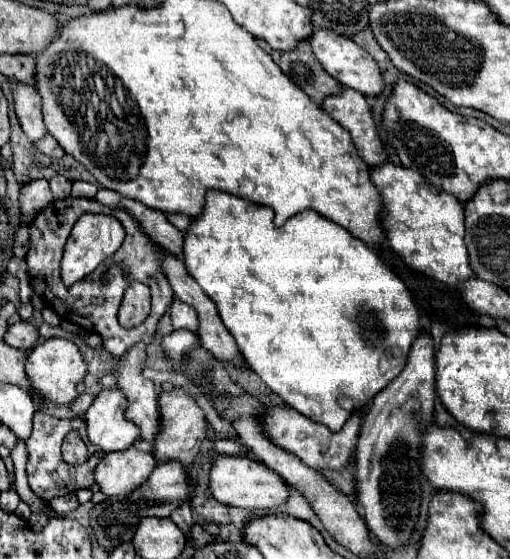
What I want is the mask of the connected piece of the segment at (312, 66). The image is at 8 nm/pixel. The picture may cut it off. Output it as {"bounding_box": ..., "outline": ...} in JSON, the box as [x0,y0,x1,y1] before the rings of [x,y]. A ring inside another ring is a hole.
{"bounding_box":[268,41,342,105],"outline":[[[302,41],[294,51],[268,51],[270,57],[278,63],[278,67],[300,85],[300,89],[316,103],[322,105],[322,101],[330,95],[336,95],[342,91],[342,85],[330,77],[320,61],[314,57],[310,43]]]}

